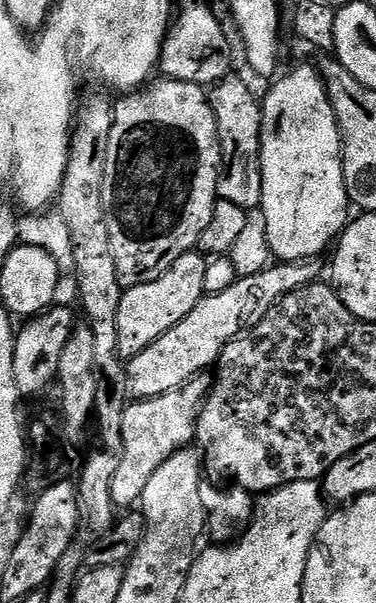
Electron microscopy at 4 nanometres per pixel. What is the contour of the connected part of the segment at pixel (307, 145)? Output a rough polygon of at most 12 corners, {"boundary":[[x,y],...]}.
{"boundary":[[317,69],[262,103],[271,255],[305,262],[351,221],[342,137]]}

